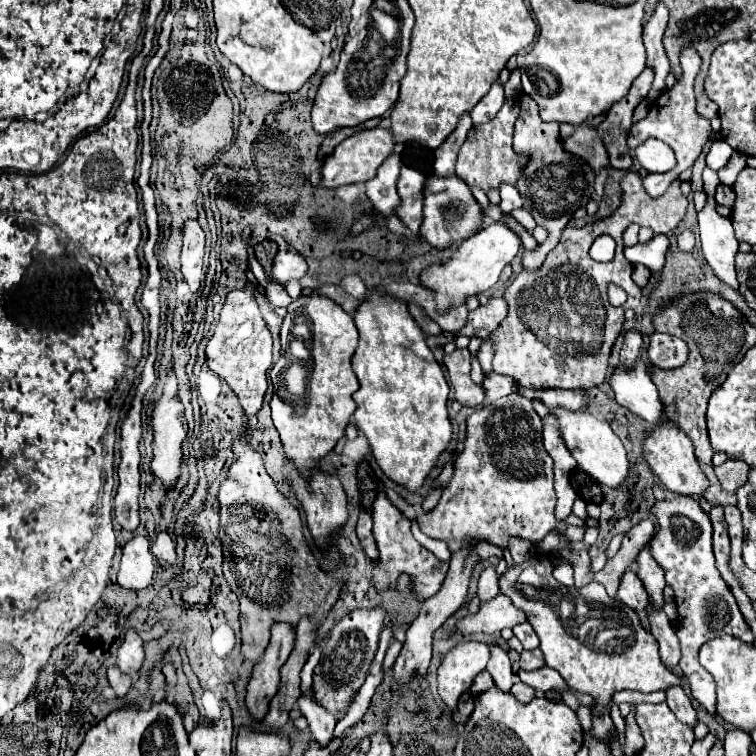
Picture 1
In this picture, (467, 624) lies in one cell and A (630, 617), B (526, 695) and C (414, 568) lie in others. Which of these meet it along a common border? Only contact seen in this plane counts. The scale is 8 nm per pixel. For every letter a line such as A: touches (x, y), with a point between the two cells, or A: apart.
A: touches (515, 604)
B: apart
C: apart

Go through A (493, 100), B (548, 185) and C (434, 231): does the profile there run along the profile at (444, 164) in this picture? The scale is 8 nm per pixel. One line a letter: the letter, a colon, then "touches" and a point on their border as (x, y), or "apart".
A: touches (471, 117)
B: apart
C: touches (443, 175)

